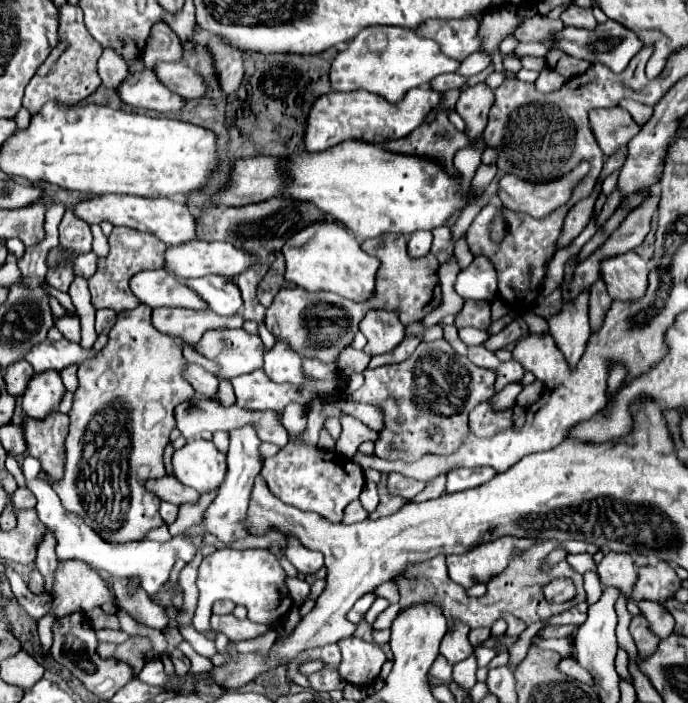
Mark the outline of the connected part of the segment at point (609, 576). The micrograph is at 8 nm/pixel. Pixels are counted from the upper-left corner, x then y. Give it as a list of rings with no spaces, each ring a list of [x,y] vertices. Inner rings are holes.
[[[607,552],[601,564],[597,565],[597,573],[603,587],[613,584],[625,594],[627,600],[631,600],[633,582],[637,582],[637,570],[629,554]]]

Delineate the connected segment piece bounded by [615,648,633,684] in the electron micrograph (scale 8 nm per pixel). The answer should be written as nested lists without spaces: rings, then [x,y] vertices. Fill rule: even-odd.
[[[619,648],[615,658],[615,668],[617,673],[633,684],[633,678],[628,671],[628,654],[625,650]]]

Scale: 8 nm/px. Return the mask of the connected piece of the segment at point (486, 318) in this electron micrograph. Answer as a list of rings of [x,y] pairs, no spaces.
[[[467,300],[455,316],[455,326],[457,328],[473,326],[473,328],[487,330],[491,326],[491,322],[493,322],[491,320],[491,304],[485,302],[485,300],[479,300],[479,302]]]

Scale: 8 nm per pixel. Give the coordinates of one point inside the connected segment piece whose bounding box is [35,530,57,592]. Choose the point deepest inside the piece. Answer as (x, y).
(46, 561)

